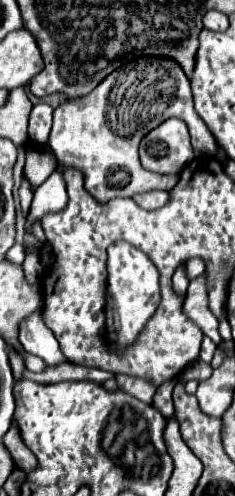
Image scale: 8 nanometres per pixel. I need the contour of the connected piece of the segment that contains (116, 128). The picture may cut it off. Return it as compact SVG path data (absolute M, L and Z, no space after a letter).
M141 56L133 62L125 62L121 68L113 70L103 82L99 82L85 98L61 102L55 108L53 128L49 134L49 146L55 152L60 167L35 190L31 212L25 222L25 254L39 254L39 258L43 258L45 254L45 242L33 234L33 224L39 222L45 214L59 212L67 206L69 198L62 176L65 168L81 170L85 178L85 188L99 202L117 196L129 198L133 194L149 192L155 188L171 190L177 182L177 176L153 174L141 166L137 156L139 140L167 118L185 120L195 152L215 156L217 142L193 108L189 78L171 58L155 58L153 62L153 58L149 56Z

